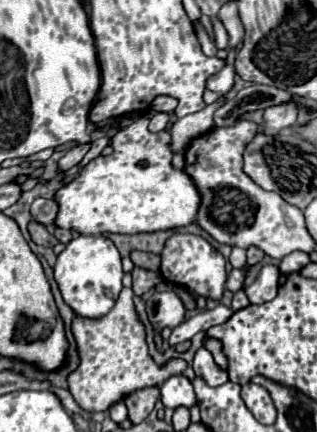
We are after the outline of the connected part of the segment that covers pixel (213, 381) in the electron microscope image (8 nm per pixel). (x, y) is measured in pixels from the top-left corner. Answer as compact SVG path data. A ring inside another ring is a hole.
M200 348L200 350L196 352L194 362L192 362L192 368L194 368L194 372L196 372L208 386L220 386L220 384L228 382L226 370L222 370L222 368L214 362L212 354L210 354L206 348Z

